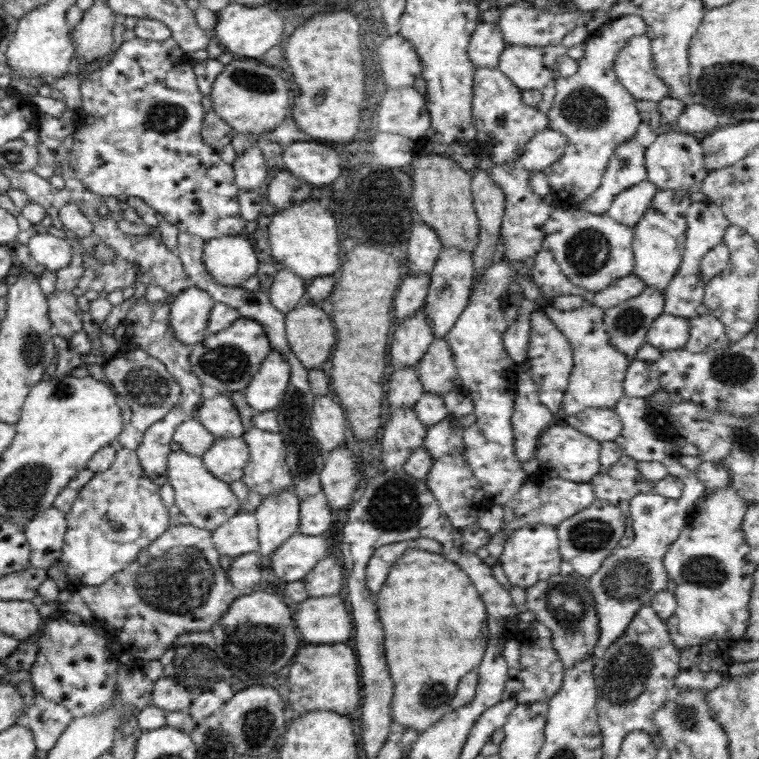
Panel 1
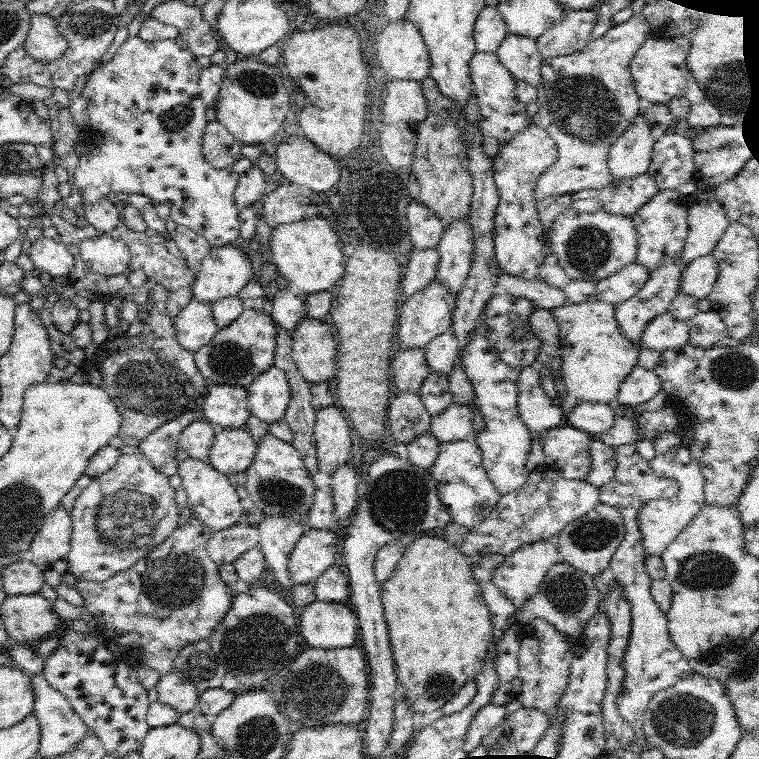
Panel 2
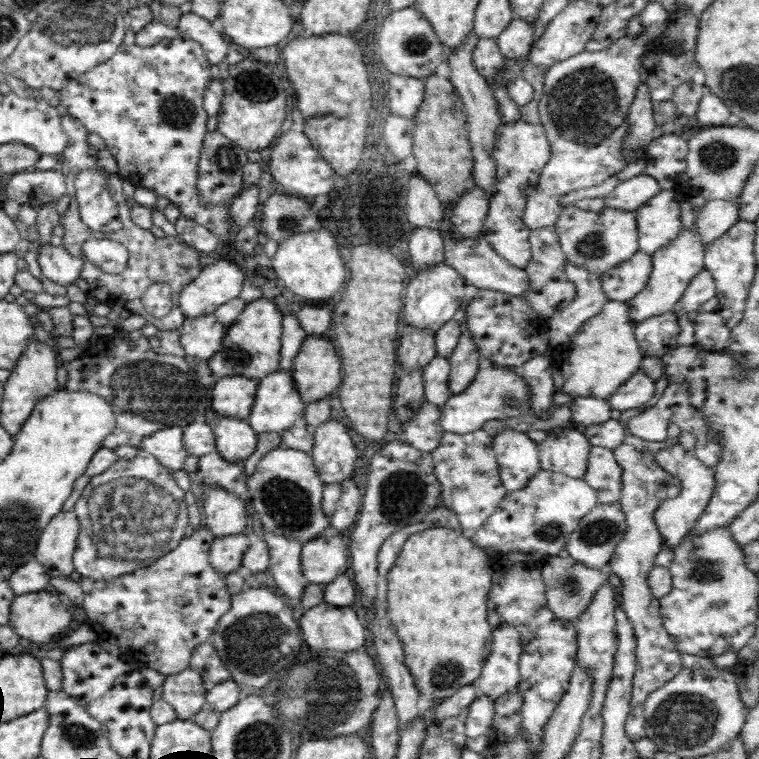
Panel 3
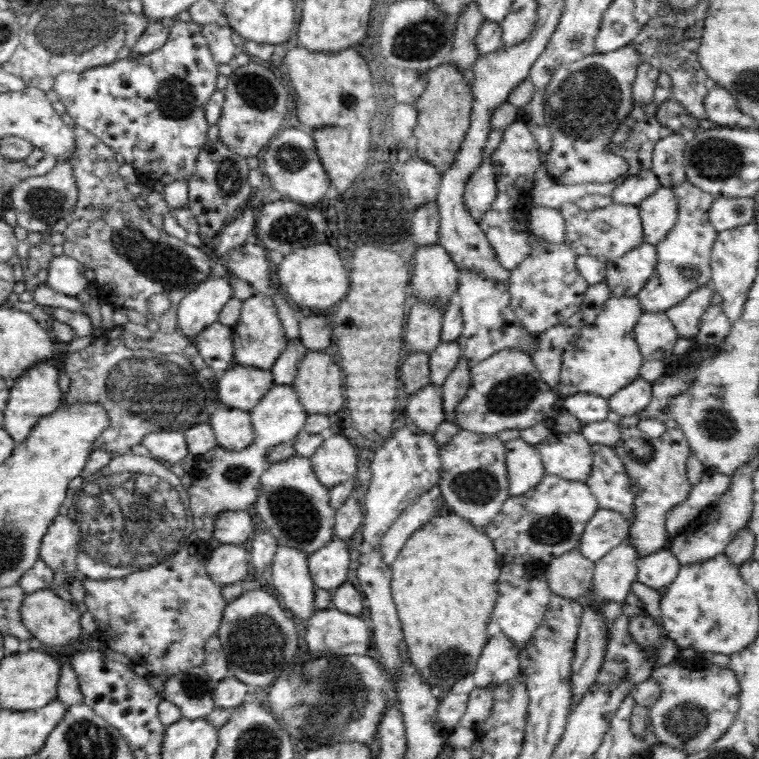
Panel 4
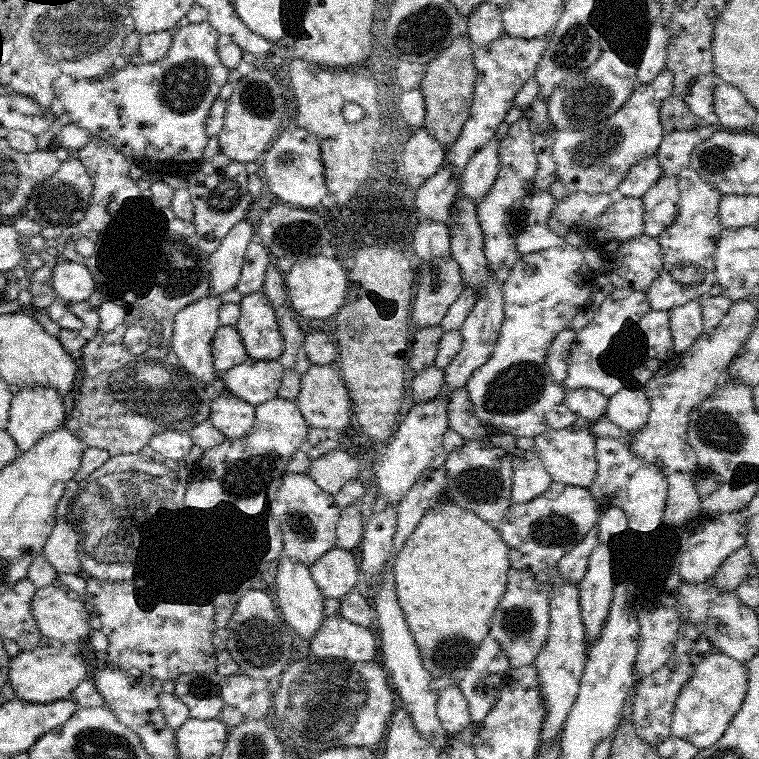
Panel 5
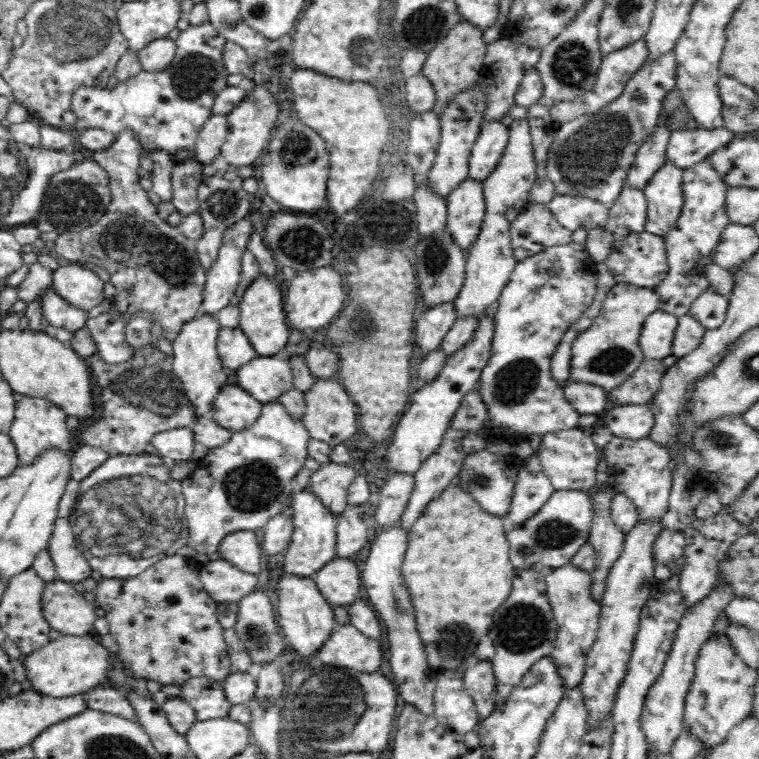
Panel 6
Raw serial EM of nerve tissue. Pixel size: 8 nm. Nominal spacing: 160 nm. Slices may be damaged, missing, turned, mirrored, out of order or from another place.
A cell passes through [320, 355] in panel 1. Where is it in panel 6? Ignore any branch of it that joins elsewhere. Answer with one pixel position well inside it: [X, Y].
[330, 415]

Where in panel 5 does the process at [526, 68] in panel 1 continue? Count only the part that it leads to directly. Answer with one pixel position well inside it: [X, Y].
[532, 14]

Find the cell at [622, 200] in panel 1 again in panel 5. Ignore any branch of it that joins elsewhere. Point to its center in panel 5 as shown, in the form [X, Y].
[643, 175]

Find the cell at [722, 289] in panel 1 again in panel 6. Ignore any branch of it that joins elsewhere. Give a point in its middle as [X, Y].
[737, 243]

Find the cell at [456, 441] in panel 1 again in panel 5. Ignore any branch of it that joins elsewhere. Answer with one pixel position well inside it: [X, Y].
[513, 394]

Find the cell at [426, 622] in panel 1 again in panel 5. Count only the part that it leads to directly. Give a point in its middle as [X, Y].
[453, 569]

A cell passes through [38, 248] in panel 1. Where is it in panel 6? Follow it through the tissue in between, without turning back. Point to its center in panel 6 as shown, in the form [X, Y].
[79, 287]

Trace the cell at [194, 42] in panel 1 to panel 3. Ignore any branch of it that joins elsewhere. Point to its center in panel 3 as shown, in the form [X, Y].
[215, 46]

